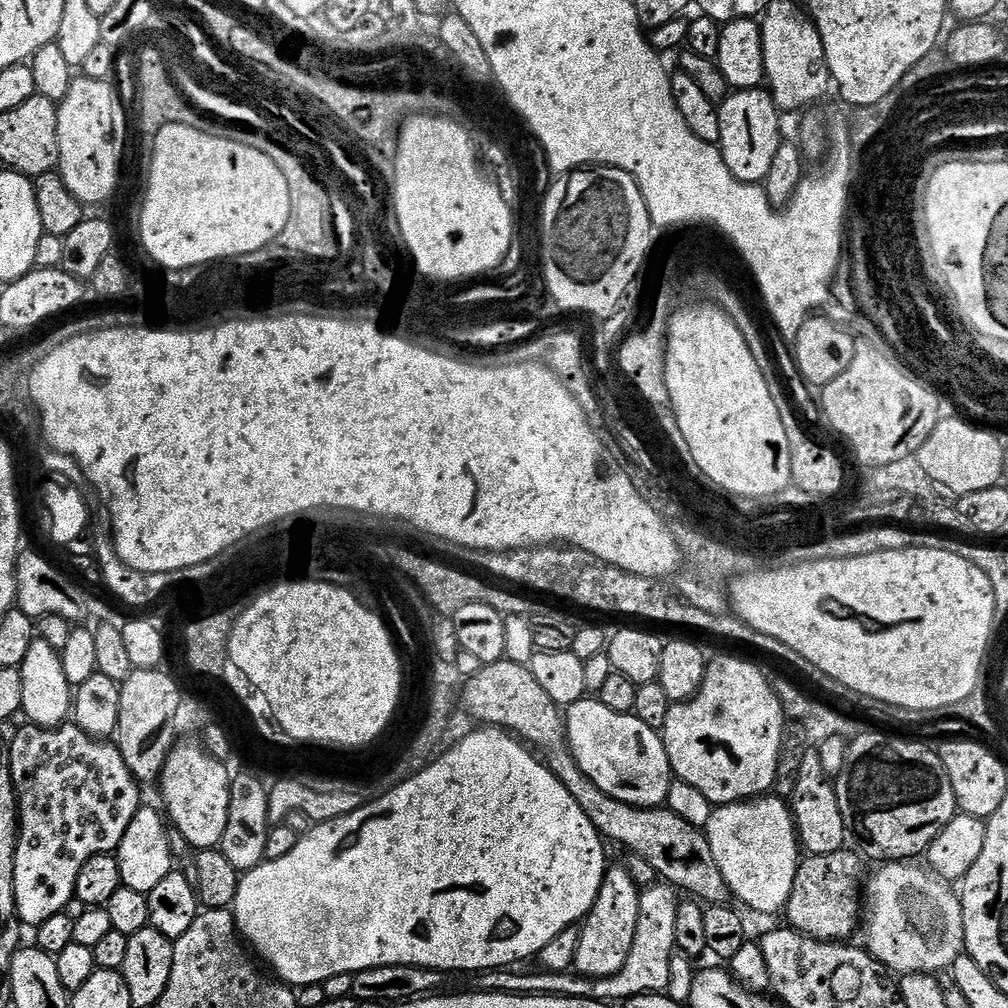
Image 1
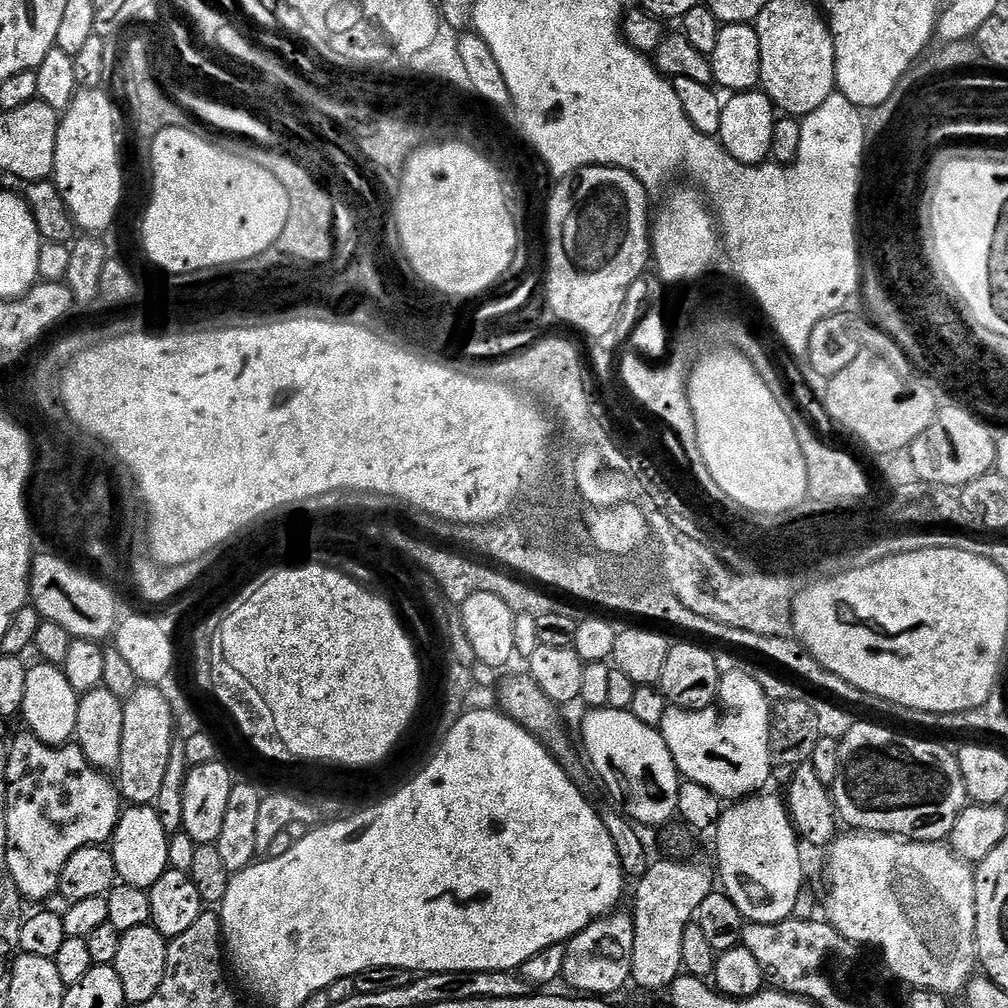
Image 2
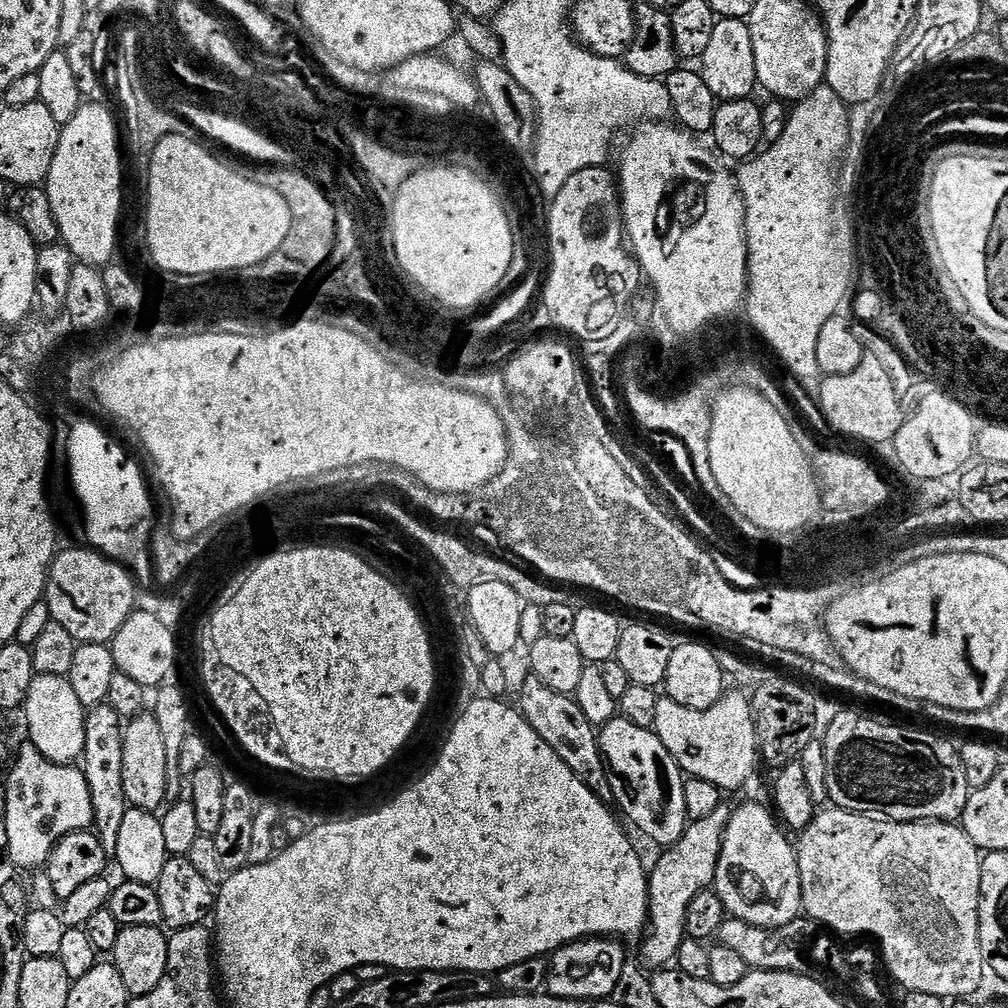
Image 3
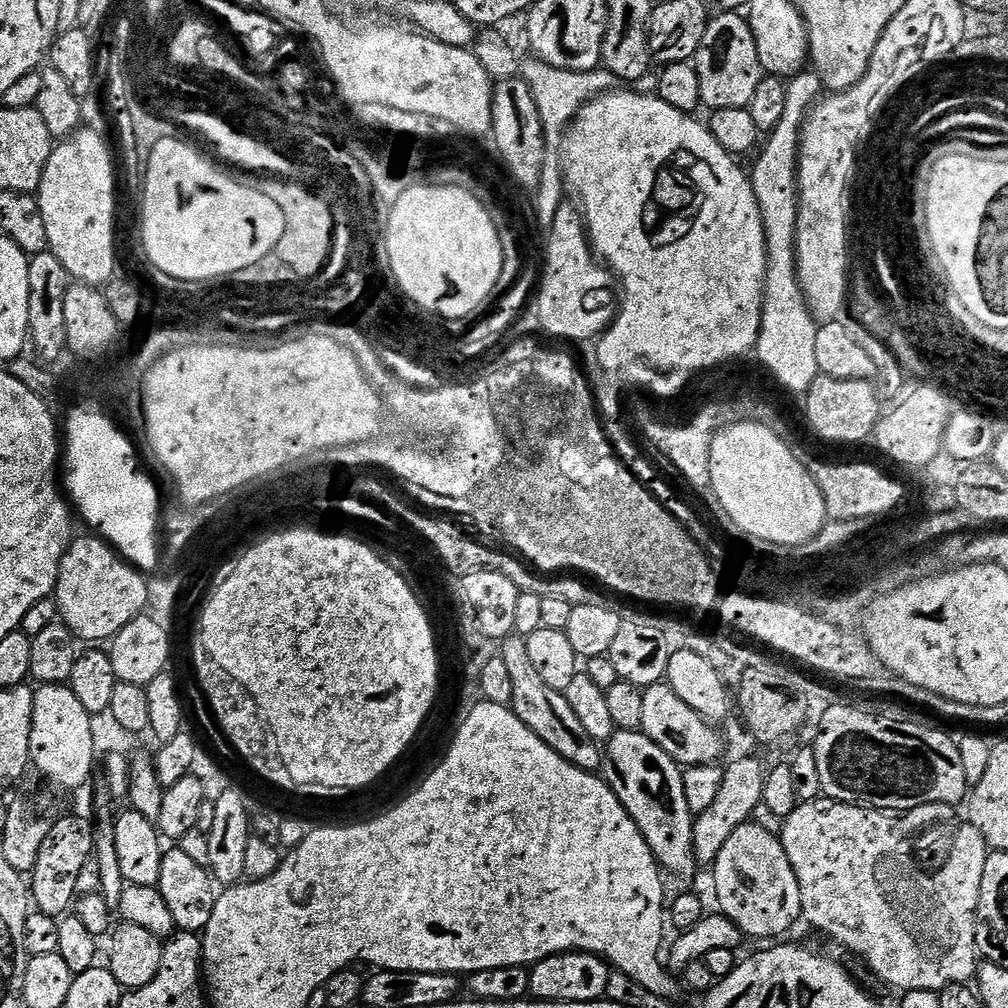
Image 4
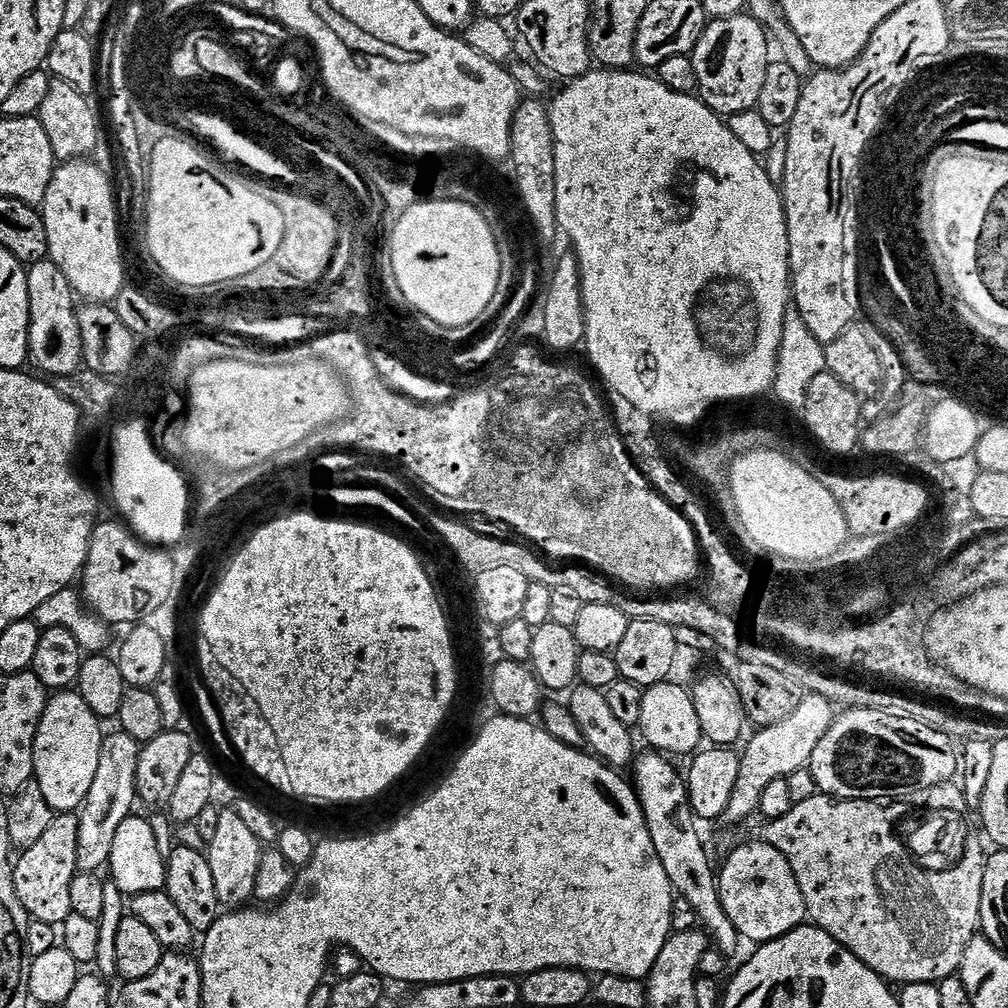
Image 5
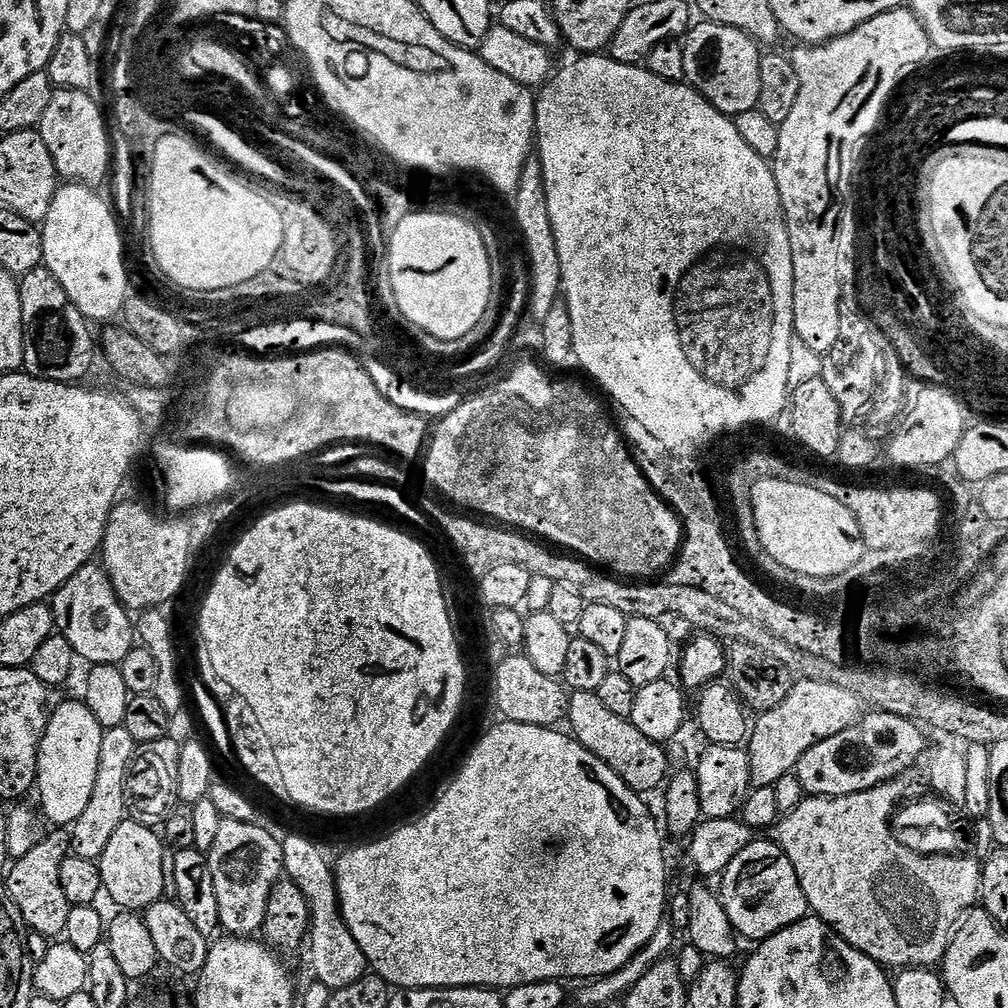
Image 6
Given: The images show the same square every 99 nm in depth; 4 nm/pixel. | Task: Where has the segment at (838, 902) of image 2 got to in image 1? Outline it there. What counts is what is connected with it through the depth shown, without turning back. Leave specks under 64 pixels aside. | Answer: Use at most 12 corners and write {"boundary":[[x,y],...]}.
{"boundary":[[884,862],[862,892],[867,951],[893,973],[965,955],[955,888]]}

